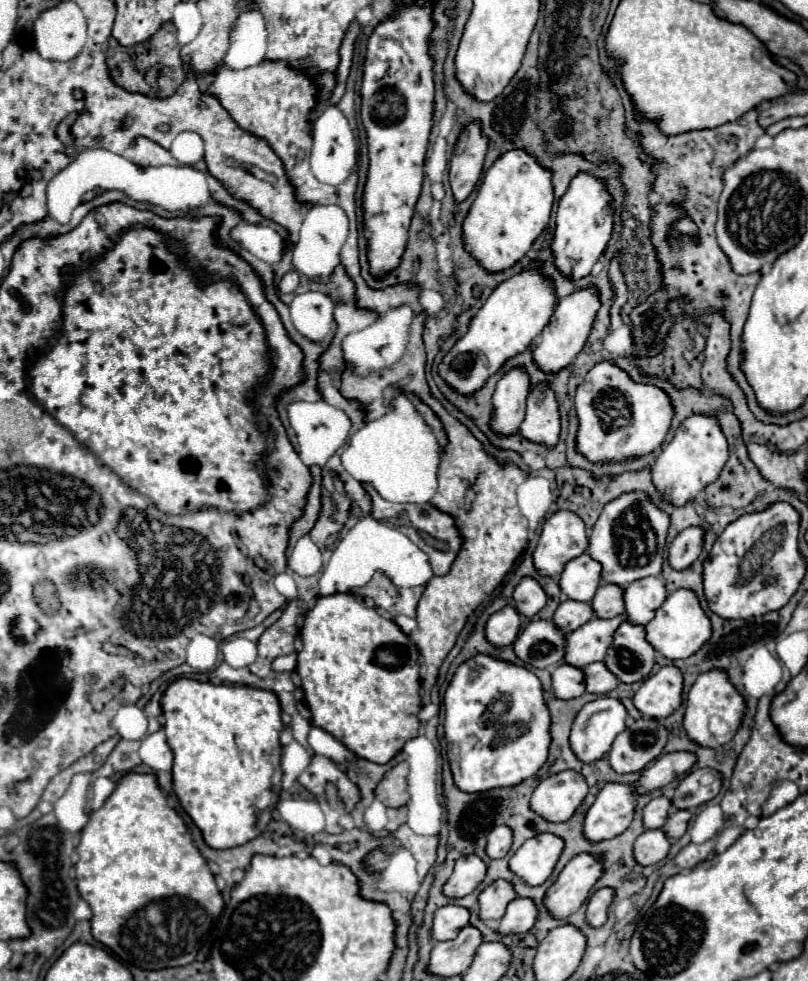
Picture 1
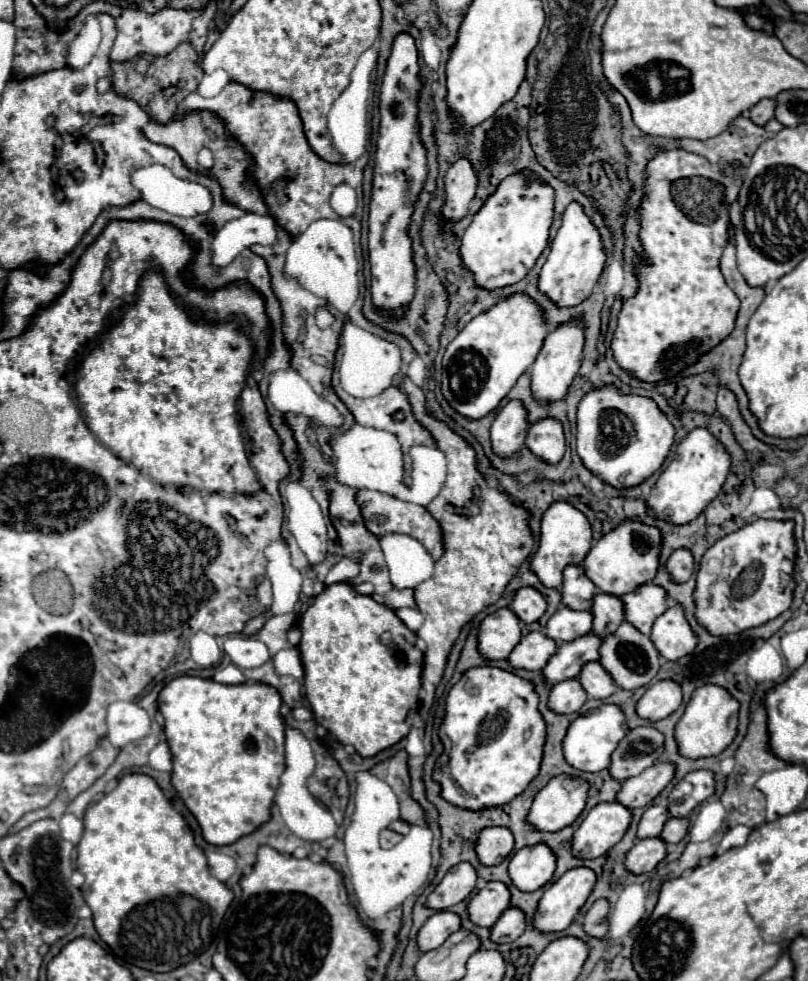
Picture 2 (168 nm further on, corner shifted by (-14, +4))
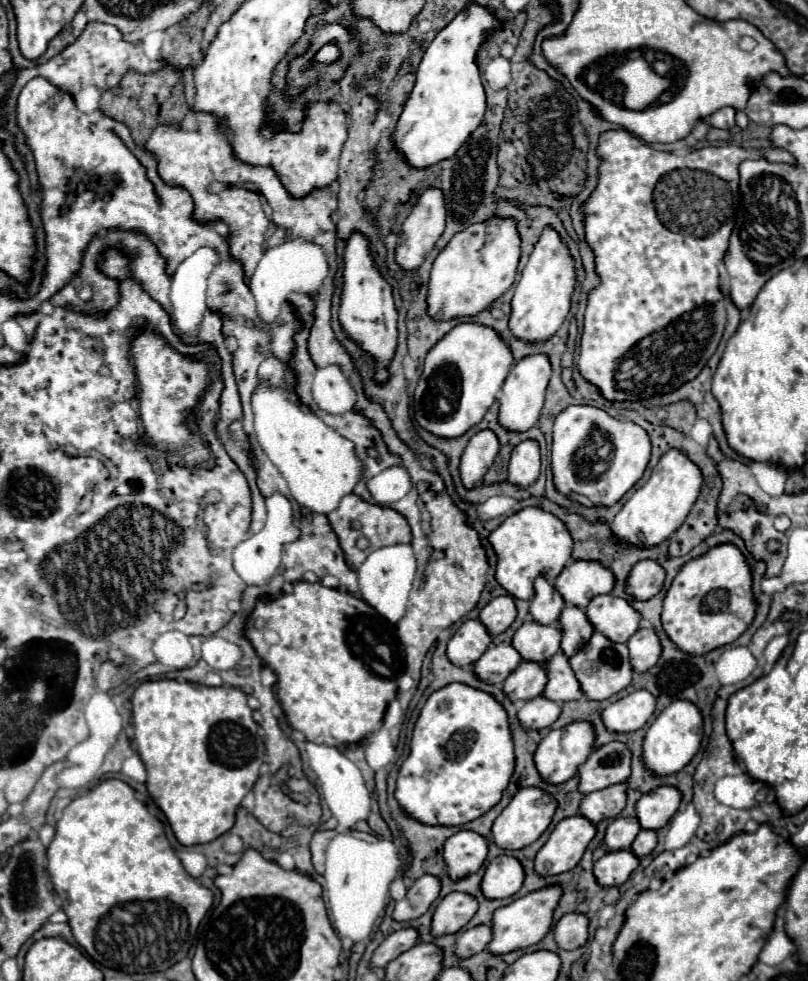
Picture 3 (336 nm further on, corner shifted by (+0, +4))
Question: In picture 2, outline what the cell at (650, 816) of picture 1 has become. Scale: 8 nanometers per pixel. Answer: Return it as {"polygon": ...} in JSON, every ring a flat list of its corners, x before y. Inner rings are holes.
{"polygon":[[650,806,638,824,638,836,640,838,660,836,668,818,670,818,670,812,666,806]]}

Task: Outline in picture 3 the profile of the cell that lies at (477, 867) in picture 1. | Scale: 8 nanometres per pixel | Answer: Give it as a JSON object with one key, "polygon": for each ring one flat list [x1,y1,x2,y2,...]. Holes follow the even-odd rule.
{"polygon":[[430,874,420,876,408,888,406,898,402,898,400,902,396,902,392,918,396,922,408,922,408,920,420,918,430,908,430,904,438,898,438,894,440,894,440,882,438,882,438,878,434,878]]}

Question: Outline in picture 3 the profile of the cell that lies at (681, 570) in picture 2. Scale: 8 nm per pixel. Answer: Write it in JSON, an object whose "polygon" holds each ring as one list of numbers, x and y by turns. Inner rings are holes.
{"polygon":[[642,560,630,570,624,590,634,600,650,600,660,592,662,582,664,582,664,568,654,560]]}

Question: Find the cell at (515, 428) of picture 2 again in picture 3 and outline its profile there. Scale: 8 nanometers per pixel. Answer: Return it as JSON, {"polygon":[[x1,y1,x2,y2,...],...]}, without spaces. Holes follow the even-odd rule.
{"polygon":[[482,430,470,438,458,466,464,488,472,490,482,482,482,476,494,462,498,450,500,450,500,444,492,430]]}

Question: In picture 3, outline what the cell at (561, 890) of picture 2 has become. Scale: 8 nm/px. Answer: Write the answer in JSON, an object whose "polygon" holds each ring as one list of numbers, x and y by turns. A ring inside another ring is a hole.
{"polygon":[[548,886,544,890,526,894,518,900,514,900,512,904,494,910,494,914,492,914,492,938,486,946,486,950,494,956,502,956,502,954,508,954,508,952,514,952,520,948,528,948,532,944,540,942,546,936,546,932,550,930,552,914,554,914,554,908,558,906,560,896,562,896,562,892,558,886]]}

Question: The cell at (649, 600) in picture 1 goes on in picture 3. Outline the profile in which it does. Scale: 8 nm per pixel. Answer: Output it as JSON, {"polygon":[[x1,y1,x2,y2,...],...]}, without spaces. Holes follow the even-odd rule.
{"polygon":[[612,594,592,598,586,606,586,618,596,632,620,644,626,644,640,624,640,614,626,600]]}

